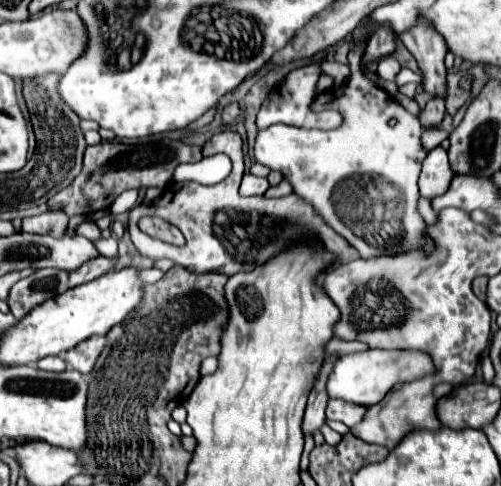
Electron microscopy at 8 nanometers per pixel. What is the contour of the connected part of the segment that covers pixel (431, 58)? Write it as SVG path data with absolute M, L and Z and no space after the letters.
M419 17L417 23L397 35L401 43L417 59L419 69L423 71L423 87L431 95L445 97L445 65L443 57L447 51L445 39L435 31L433 23L425 17Z

